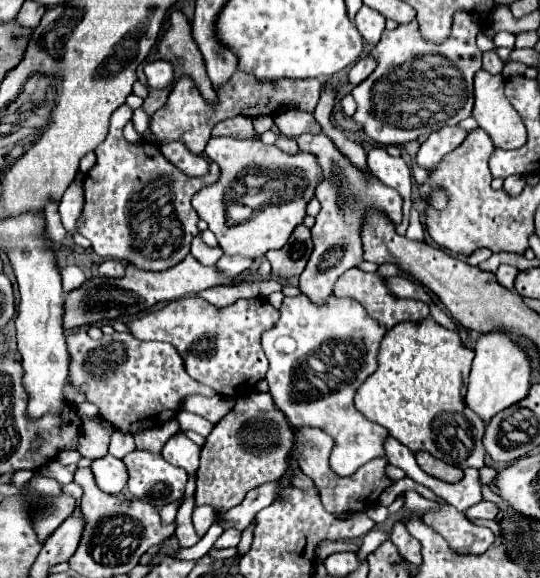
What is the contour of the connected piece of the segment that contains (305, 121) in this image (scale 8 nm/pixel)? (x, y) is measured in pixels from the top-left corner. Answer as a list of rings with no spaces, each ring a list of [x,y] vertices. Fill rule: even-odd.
[[[289,110],[289,112],[277,114],[275,124],[279,126],[281,134],[285,134],[289,138],[297,138],[305,132],[309,132],[309,134],[319,134],[321,132],[321,126],[315,122],[313,114],[307,114],[303,110]]]

